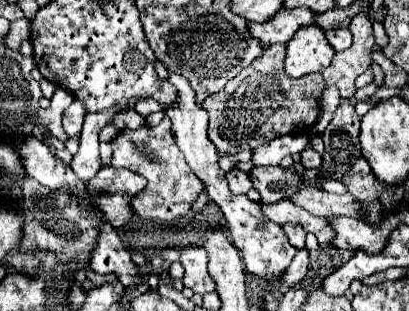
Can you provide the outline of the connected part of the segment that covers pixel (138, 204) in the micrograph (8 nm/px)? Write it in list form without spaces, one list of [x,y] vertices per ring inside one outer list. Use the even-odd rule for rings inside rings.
[[[167,115],[157,127],[143,125],[135,131],[125,129],[123,141],[111,141],[111,147],[113,147],[113,163],[111,163],[113,167],[131,169],[147,179],[147,187],[139,195],[135,195],[131,203],[135,215],[139,215],[141,219],[177,221],[191,209],[191,205],[197,201],[199,193],[203,191],[201,179],[193,175],[193,171],[187,167],[187,161],[183,159],[183,153],[175,145],[175,139],[171,135],[171,121]],[[137,147],[149,147],[157,157],[151,159],[145,153],[137,151]]]

